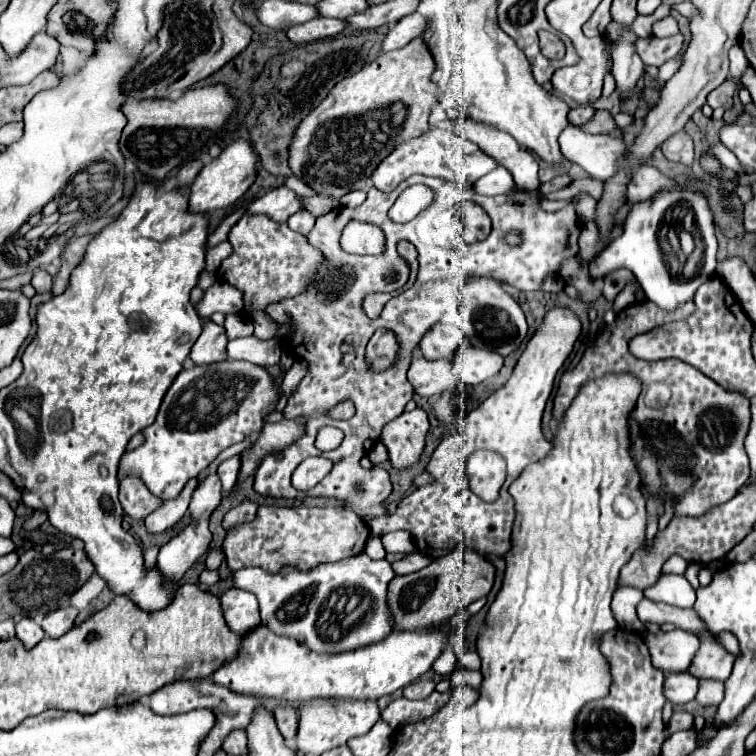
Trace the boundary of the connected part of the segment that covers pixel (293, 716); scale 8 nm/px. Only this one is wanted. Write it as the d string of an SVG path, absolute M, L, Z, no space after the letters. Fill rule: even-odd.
M277 708L277 712L275 712L275 720L277 720L279 734L285 738L285 742L289 744L289 748L293 748L293 746L295 746L297 726L299 726L297 712L295 712L293 708Z

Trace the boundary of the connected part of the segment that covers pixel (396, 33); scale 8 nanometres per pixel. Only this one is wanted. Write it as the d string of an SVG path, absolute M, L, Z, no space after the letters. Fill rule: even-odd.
M413 12L409 16L403 16L385 36L383 40L383 50L397 50L397 48L403 48L407 46L411 40L423 36L427 28L427 18L419 12Z

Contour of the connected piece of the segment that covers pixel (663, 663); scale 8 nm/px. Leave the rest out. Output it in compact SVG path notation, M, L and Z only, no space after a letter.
M671 630L671 632L661 632L661 634L647 634L647 646L651 652L651 660L655 668L661 668L665 674L669 672L685 672L701 642L695 634L691 632L681 632L681 630Z

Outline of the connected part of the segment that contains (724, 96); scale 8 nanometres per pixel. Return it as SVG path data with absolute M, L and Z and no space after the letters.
M723 82L719 88L715 88L709 96L707 96L707 104L711 108L717 108L717 106L723 106L723 108L729 108L733 104L733 90L735 90L735 84L733 82Z

